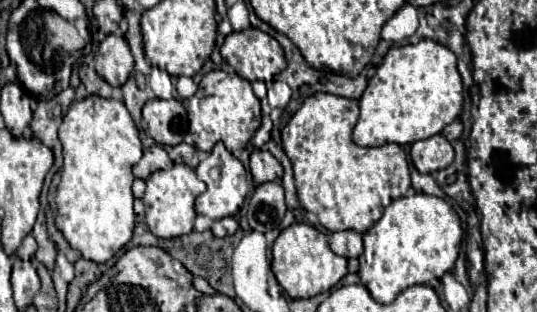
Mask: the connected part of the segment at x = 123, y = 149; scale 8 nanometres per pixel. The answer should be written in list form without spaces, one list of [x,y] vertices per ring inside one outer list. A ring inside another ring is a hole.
[[[90,95],[70,105],[58,139],[64,151],[64,167],[56,191],[56,227],[84,259],[106,263],[134,235],[132,167],[142,159],[138,129],[122,101]]]

